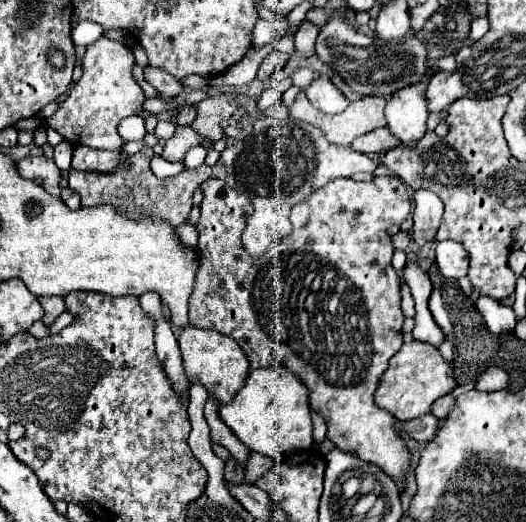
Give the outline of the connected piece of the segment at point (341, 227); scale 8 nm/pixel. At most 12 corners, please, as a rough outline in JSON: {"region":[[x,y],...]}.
{"region":[[394,176],[328,182],[250,258],[206,180],[190,324],[286,366],[340,450],[396,484],[374,404],[402,346]]}

